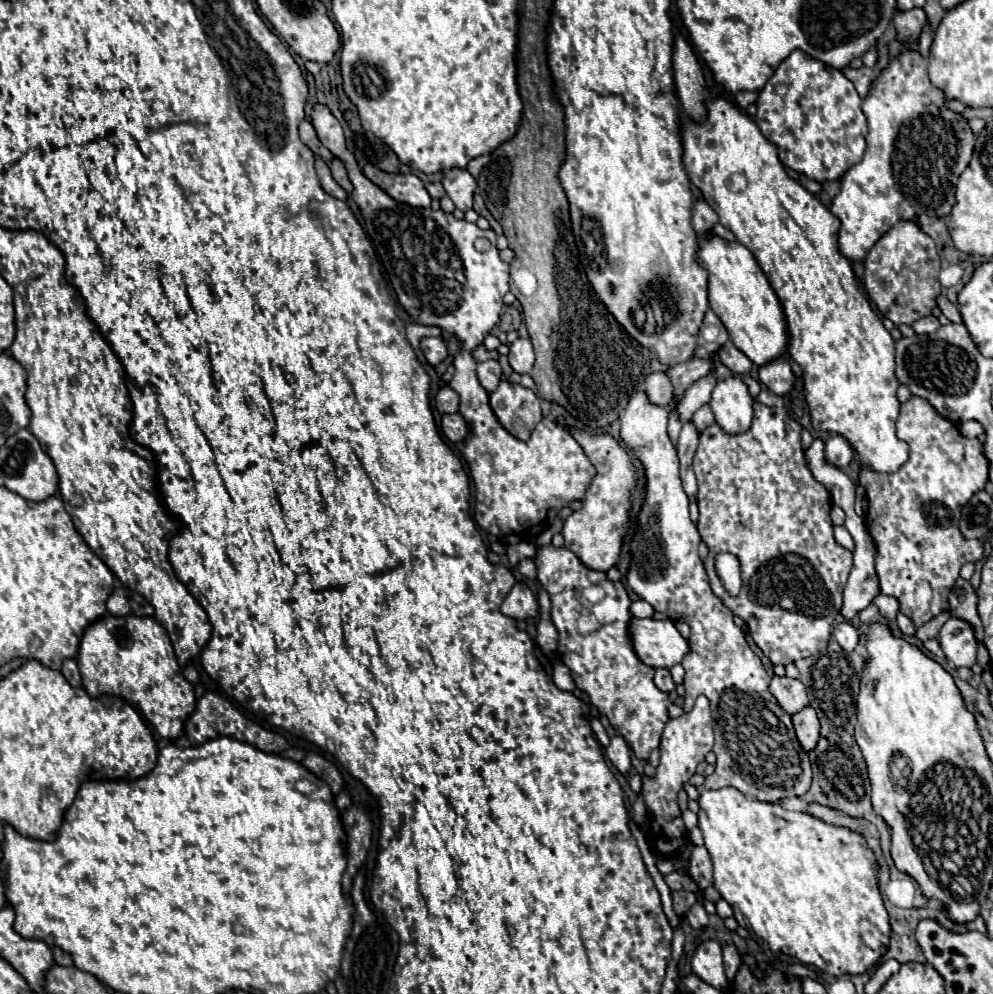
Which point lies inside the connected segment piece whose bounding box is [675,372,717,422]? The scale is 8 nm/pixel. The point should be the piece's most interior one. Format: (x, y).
(700, 392)

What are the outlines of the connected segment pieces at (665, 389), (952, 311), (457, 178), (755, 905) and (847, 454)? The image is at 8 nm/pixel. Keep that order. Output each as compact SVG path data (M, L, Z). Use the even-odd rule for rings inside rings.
M653 372L645 378L645 394L651 404L667 408L673 398L673 388L663 372Z
M943 294L937 298L937 304L939 304L939 308L941 308L941 312L951 320L951 322L955 322L955 324L959 324L963 318L961 318L961 312L959 312L959 308L955 306L955 304L951 304Z
M447 170L443 176L443 188L447 196L453 200L455 208L467 212L473 208L473 192L475 192L475 178L467 170Z
M735 788L701 790L699 806L701 806L701 810L699 810L699 828L703 832L705 848L709 850L711 860L713 860L713 886L729 902L729 906L733 908L735 920L739 922L739 926L747 928L751 932L751 936L755 940L759 940L761 946L767 946L771 952L789 954L789 956L801 960L803 964L811 964L817 970L829 974L829 976L865 974L869 968L873 968L881 960L881 956L889 948L891 926L889 926L889 914L887 914L887 910L883 906L883 898L881 898L879 884L877 884L877 870L875 870L877 868L877 860L875 860L873 850L867 848L867 844L865 844L861 834L851 832L847 828L825 824L823 820L813 818L811 814L805 814L805 812L787 812L787 809L781 806L769 802L759 802L755 798L747 798Z
M833 434L825 442L825 454L827 454L827 462L831 462L831 466L839 466L839 468L849 466L851 458L855 456L851 444L839 434Z

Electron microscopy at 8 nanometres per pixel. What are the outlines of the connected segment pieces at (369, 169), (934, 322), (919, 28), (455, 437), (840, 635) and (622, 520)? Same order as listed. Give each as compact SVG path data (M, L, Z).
M365 166L363 174L401 204L409 204L413 208L431 206L431 196L427 194L423 182L415 174L387 174L375 166Z
M931 314L931 316L925 316L925 318L919 318L919 320L915 320L913 324L911 324L911 328L917 332L917 334L931 334L931 332L935 332L937 328L939 328L941 324L939 324L939 320Z
M913 8L909 12L895 12L893 24L897 30L897 40L901 44L917 42L923 32L925 22L927 22L927 16L925 16L923 8Z
M455 412L455 414L443 414L443 418L441 418L441 430L443 430L443 434L451 442L459 442L467 434L467 422L465 422L465 418L459 412Z
M841 622L841 624L835 626L833 638L847 652L853 652L857 648L857 644L859 644L859 632L851 624L847 624L847 622Z
M577 430L573 432L573 438L581 444L583 452L589 456L591 464L597 470L597 476L593 478L591 486L587 488L587 494L583 498L583 508L573 512L563 526L563 538L565 548L569 548L587 568L607 572L613 568L619 560L623 536L627 534L627 520L629 520L629 492L637 482L635 466L631 464L627 452L619 446L617 440L611 436L593 436L589 432Z

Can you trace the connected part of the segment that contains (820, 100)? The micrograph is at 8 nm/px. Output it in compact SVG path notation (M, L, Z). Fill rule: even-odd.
M795 50L787 60L781 62L781 66L769 78L765 88L759 92L755 122L761 128L763 136L777 148L779 160L785 166L817 182L841 178L853 164L863 158L865 152L867 118L861 112L861 98L853 82L847 80L843 72L813 60L799 50Z

